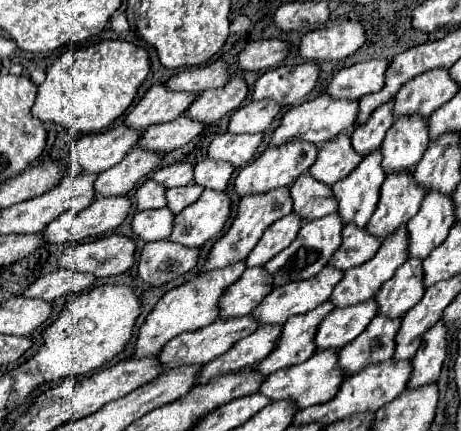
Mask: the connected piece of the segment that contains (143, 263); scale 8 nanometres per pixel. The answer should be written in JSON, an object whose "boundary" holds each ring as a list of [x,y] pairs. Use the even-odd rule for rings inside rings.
{"boundary":[[[170,240],[150,242],[142,248],[138,260],[138,276],[152,286],[166,284],[192,270],[196,266],[198,252],[198,248],[186,248]]]}

